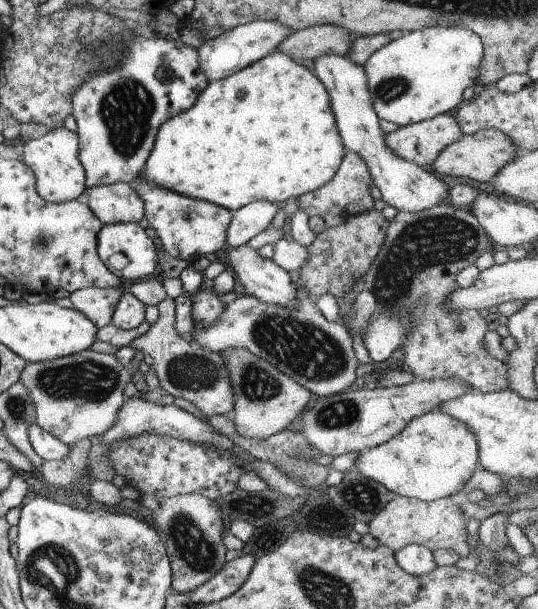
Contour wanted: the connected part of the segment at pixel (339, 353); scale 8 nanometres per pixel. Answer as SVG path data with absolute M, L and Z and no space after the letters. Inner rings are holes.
M296 270L288 274L295 287L293 307L261 303L255 296L240 291L213 325L190 331L190 342L217 353L227 349L245 349L303 386L313 398L348 390L354 386L354 371L360 364L352 349L351 334L342 323L324 318L307 288L296 277Z

